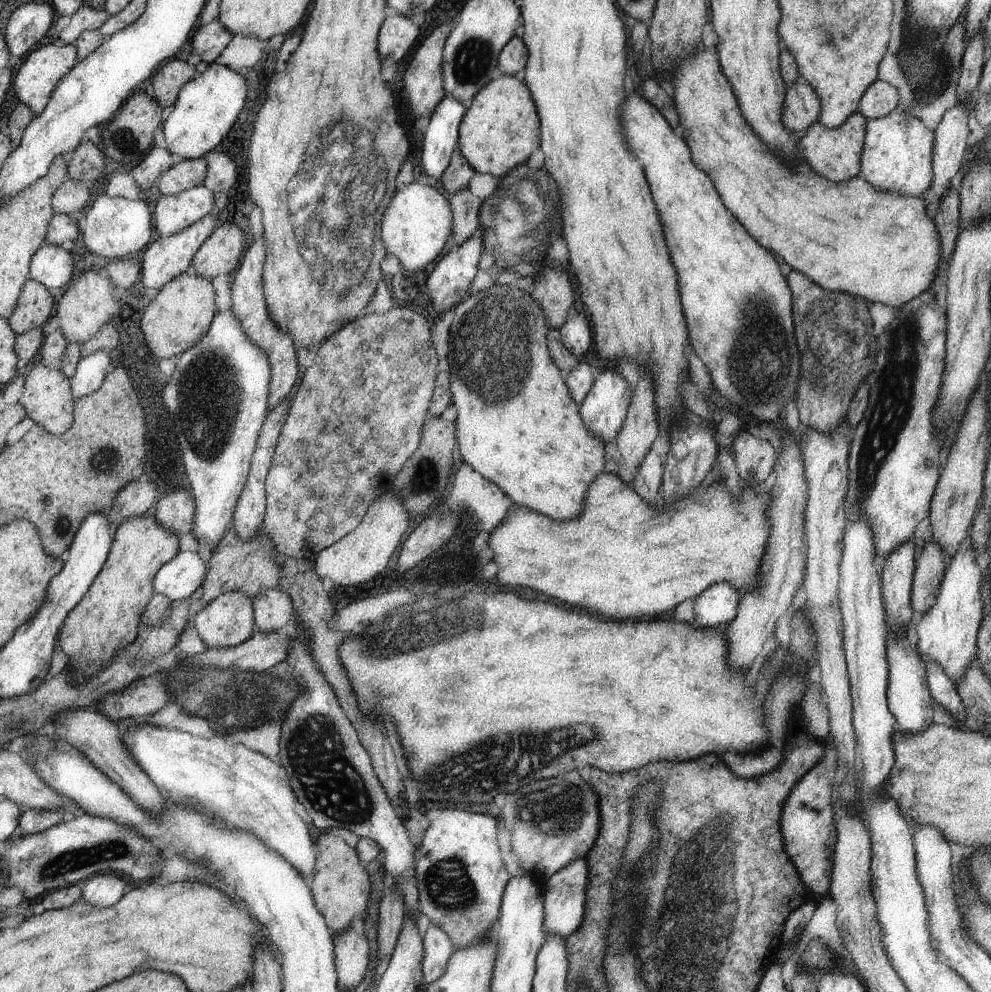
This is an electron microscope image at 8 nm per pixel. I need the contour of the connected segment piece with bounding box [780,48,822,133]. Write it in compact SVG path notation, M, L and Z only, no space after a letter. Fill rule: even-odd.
M788 49L783 50L780 64L784 82L789 86L784 100L782 122L785 128L794 133L806 130L812 123L818 122L822 110L822 100L818 93L800 79L800 72L795 57Z

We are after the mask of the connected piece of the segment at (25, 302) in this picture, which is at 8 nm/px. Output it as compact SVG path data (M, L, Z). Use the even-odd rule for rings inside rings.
M29 279L20 296L19 308L12 316L11 326L18 334L32 331L52 316L52 308L54 300L46 286Z

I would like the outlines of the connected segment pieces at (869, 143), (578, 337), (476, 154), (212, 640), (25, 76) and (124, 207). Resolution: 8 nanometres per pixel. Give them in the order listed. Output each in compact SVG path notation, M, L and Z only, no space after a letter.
M892 111L877 119L867 119L866 142L863 143L862 168L859 177L874 185L880 193L923 197L930 190L934 168L932 158L934 134L924 123L906 112Z
M573 312L568 322L559 328L562 344L575 356L584 359L584 354L592 348L592 330L582 314Z
M502 74L496 80L492 80L487 88L481 90L479 95L472 100L470 108L466 110L459 128L458 148L460 148L460 154L475 172L503 178L516 167L526 164L534 150L540 146L540 122L536 116L532 96L524 84L516 76Z
M241 590L225 592L196 608L192 624L208 648L226 648L242 644L252 636L252 602Z
M97 29L96 31L85 31L73 44L56 46L56 44L50 43L30 52L28 56L17 63L18 70L15 74L16 88L14 90L20 103L26 104L35 115L41 114L50 103L51 96L62 82L63 77L68 75L68 72L71 72L77 63L84 61L88 54L99 48L105 40L106 38L100 35Z
M101 194L96 203L92 204L81 217L77 218L86 250L102 256L104 260L121 259L128 254L137 256L137 253L146 249L152 240L152 216L144 202L130 202L123 197L112 197Z

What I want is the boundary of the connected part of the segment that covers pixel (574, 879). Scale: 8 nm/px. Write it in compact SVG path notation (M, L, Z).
M584 857L568 863L566 867L556 871L551 878L543 882L542 896L546 912L548 935L560 935L566 938L578 930L583 923L587 910L587 884L590 882L590 868Z

